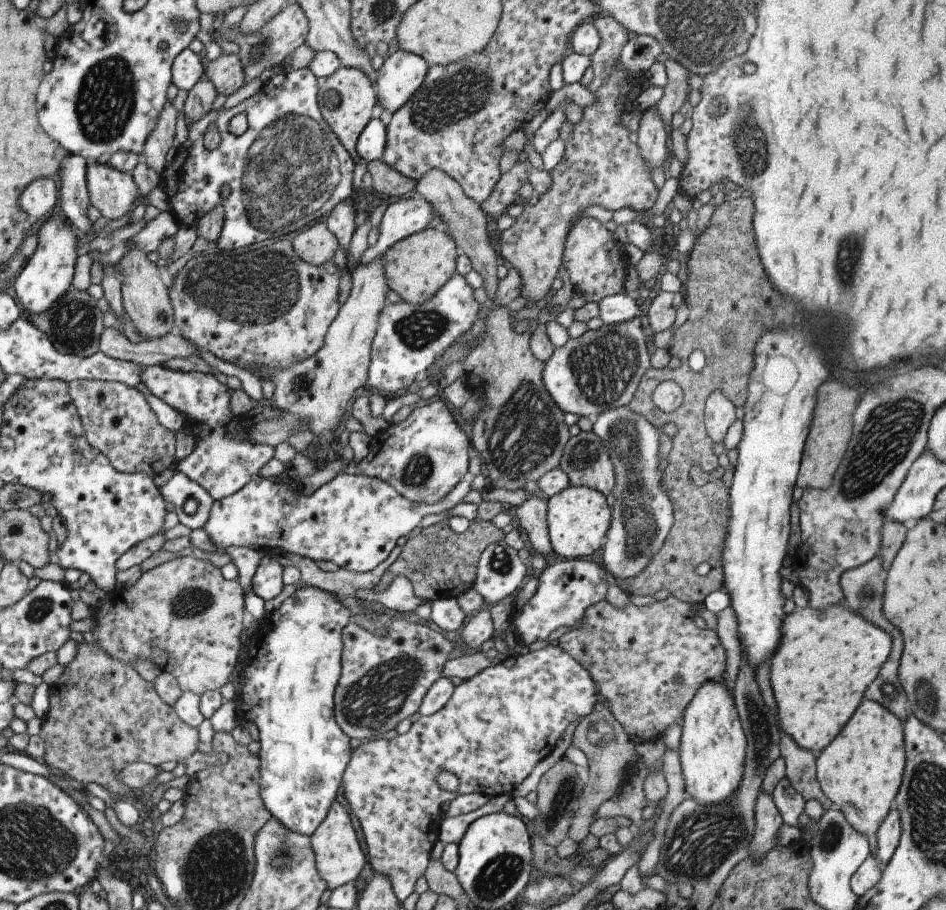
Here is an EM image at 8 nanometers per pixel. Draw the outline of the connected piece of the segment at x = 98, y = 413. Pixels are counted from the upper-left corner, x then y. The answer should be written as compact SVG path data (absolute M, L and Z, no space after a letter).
M73 380L68 383L69 398L77 408L89 446L107 457L120 473L142 472L149 478L175 464L175 434L163 427L135 387L117 381Z

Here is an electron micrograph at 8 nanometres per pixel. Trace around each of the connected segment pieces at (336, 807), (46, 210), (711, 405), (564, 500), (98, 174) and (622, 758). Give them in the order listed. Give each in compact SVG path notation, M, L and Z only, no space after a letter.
M337 798L329 806L325 818L317 826L313 834L310 835L310 842L315 856L315 866L319 878L325 883L327 890L337 890L339 886L352 882L361 872L365 862L365 856L361 851L361 846L357 841L357 836L351 828L349 820L349 810L340 803L342 799Z
M37 178L19 194L19 206L27 213L28 218L34 224L45 222L49 214L58 206L59 188L55 179Z
M721 390L707 394L704 402L704 430L712 444L723 442L725 432L735 419L735 406L725 398Z
M567 486L546 500L547 538L553 554L558 558L591 557L601 548L609 526L610 508L605 497L585 486Z
M87 161L85 178L90 205L111 223L127 214L137 200L138 189L130 173L119 172L105 162Z
M598 697L593 710L577 723L571 743L573 747L583 752L588 762L588 780L583 784L577 798L575 812L572 812L567 836L579 845L579 851L583 850L585 843L590 840L588 828L595 820L592 816L598 806L607 801L613 794L618 792L625 776L625 770L629 764L634 763L638 758L635 753L634 740L625 732L618 720L613 718L605 698Z

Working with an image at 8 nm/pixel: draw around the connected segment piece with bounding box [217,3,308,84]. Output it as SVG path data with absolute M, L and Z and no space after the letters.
M287 3L279 14L275 14L269 22L265 22L265 26L261 26L261 30L253 34L241 34L239 25L236 25L228 32L220 33L217 38L235 42L239 46L236 55L243 70L243 84L247 84L255 78L264 78L273 66L288 59L293 51L305 42L307 26L307 18L301 7L297 3Z

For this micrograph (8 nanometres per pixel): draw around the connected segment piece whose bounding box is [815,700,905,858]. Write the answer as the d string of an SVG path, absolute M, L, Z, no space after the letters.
M861 700L843 730L829 742L815 760L817 782L835 810L841 810L849 826L865 834L868 856L875 858L875 833L885 814L892 810L905 762L904 724L885 706Z

